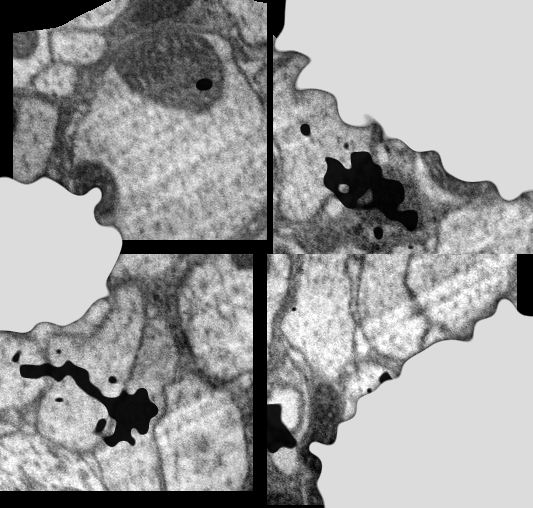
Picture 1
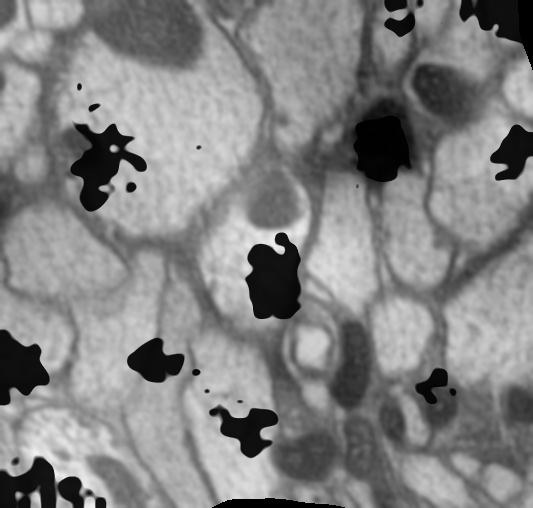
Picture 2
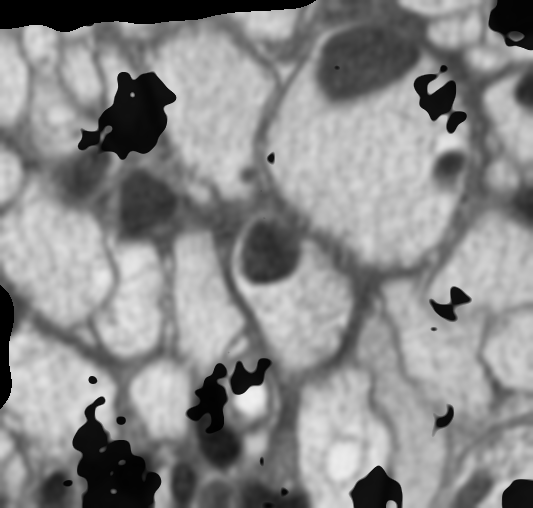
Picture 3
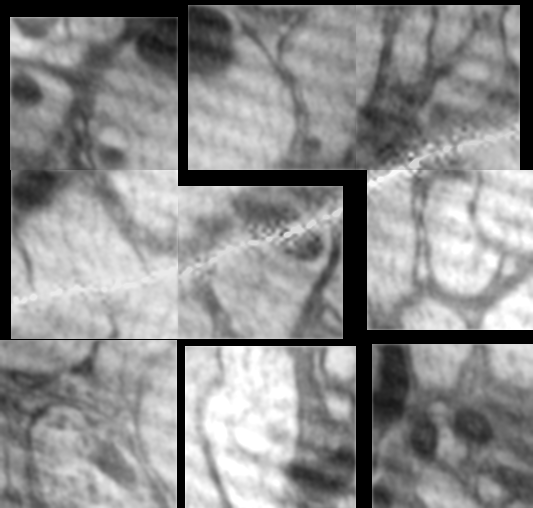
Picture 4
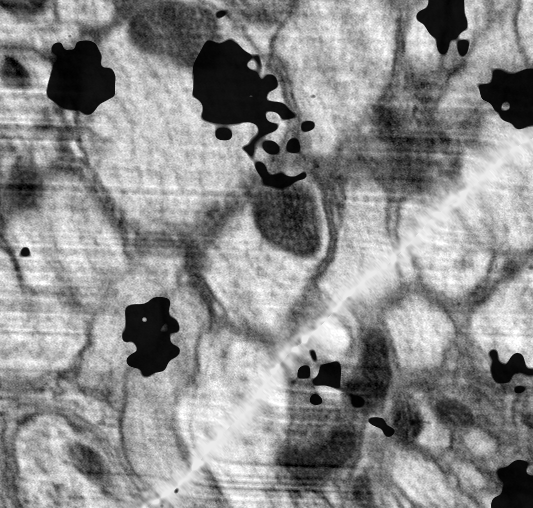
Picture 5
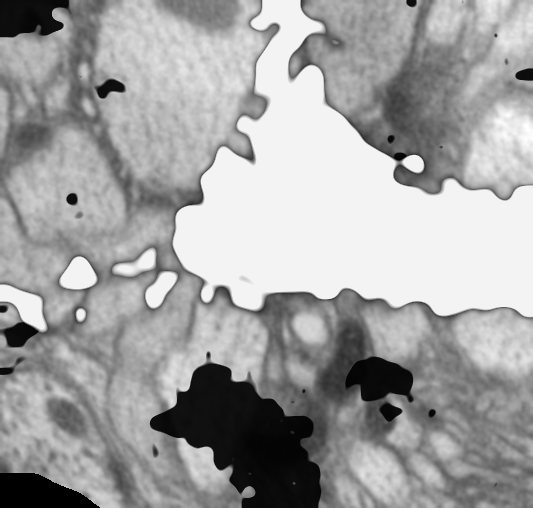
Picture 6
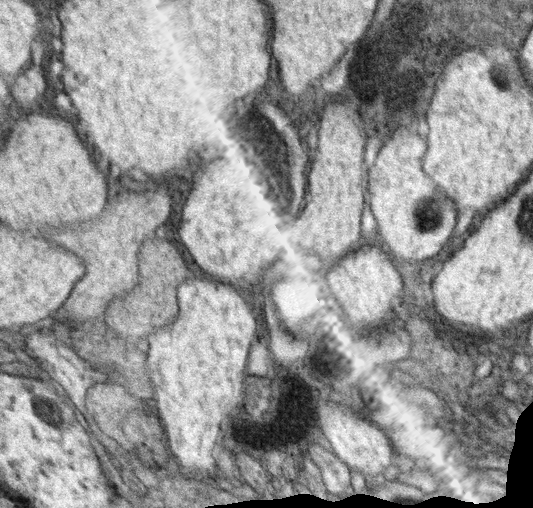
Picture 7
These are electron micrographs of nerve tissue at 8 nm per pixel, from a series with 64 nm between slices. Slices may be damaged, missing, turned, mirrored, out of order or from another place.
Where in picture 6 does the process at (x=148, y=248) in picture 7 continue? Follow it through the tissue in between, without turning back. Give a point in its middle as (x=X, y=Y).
(x=142, y=343)

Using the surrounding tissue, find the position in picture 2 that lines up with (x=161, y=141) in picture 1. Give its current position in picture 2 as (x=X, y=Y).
(x=147, y=104)

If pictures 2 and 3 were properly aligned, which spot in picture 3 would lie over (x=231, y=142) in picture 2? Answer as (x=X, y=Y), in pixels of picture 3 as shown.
(x=300, y=190)

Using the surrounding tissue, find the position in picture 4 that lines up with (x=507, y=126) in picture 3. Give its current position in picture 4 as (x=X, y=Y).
(x=53, y=126)

